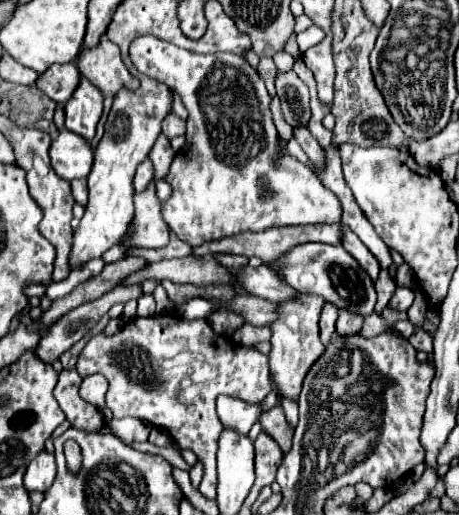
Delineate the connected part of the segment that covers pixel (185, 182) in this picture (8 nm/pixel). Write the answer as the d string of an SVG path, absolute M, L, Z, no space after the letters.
M138 37L132 41L130 45L130 59L134 63L134 67L152 77L152 79L158 79L162 83L166 83L170 89L174 89L180 97L182 97L182 103L186 105L188 109L188 123L186 123L186 147L180 149L170 165L170 171L166 175L166 181L172 185L172 197L168 201L164 201L164 209L162 209L162 215L164 215L164 221L170 225L170 229L188 245L192 247L198 247L202 243L208 243L208 241L214 241L214 239L222 239L222 237L228 237L228 235L236 235L236 233L242 233L242 231L264 231L268 227L278 227L278 225L306 225L306 223L340 223L342 219L342 205L338 201L338 197L326 189L322 185L322 181L316 177L314 171L310 171L304 163L300 163L298 159L290 157L290 155L284 155L282 161L274 163L274 157L278 153L278 131L272 123L272 113L270 113L270 93L266 91L260 75L248 65L248 61L244 57L238 57L238 55L232 55L232 53L216 53L216 55L198 55L198 53L192 53L192 51L186 51L186 49L180 49L176 45L170 45L168 41L162 41L162 39L156 39L156 37Z

